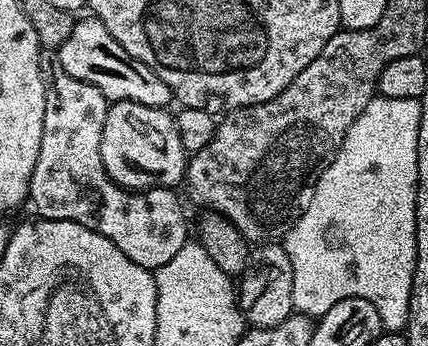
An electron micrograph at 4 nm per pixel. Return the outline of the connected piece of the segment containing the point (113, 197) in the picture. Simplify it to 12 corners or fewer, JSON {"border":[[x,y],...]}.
{"border":[[40,54],[30,204],[155,270],[189,243],[170,188],[102,166],[110,101]]}

